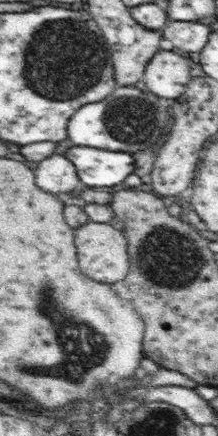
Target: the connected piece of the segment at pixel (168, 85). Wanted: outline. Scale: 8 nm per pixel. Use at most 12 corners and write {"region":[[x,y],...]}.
{"region":[[180,51],[157,52],[141,85],[170,100],[192,78],[190,60]]}

